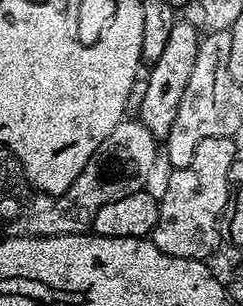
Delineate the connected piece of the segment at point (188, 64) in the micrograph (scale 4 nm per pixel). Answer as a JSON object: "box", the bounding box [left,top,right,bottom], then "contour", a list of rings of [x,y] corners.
{"box":[138,21,201,141],"contour":[[[178,21],[170,30],[162,55],[147,68],[146,78],[149,84],[138,118],[158,141],[167,139],[170,125],[174,125],[174,117],[178,117],[178,105],[182,102],[182,93],[186,93],[186,81],[190,81],[190,73],[194,70],[201,38],[201,32],[196,32],[194,24]]]}

